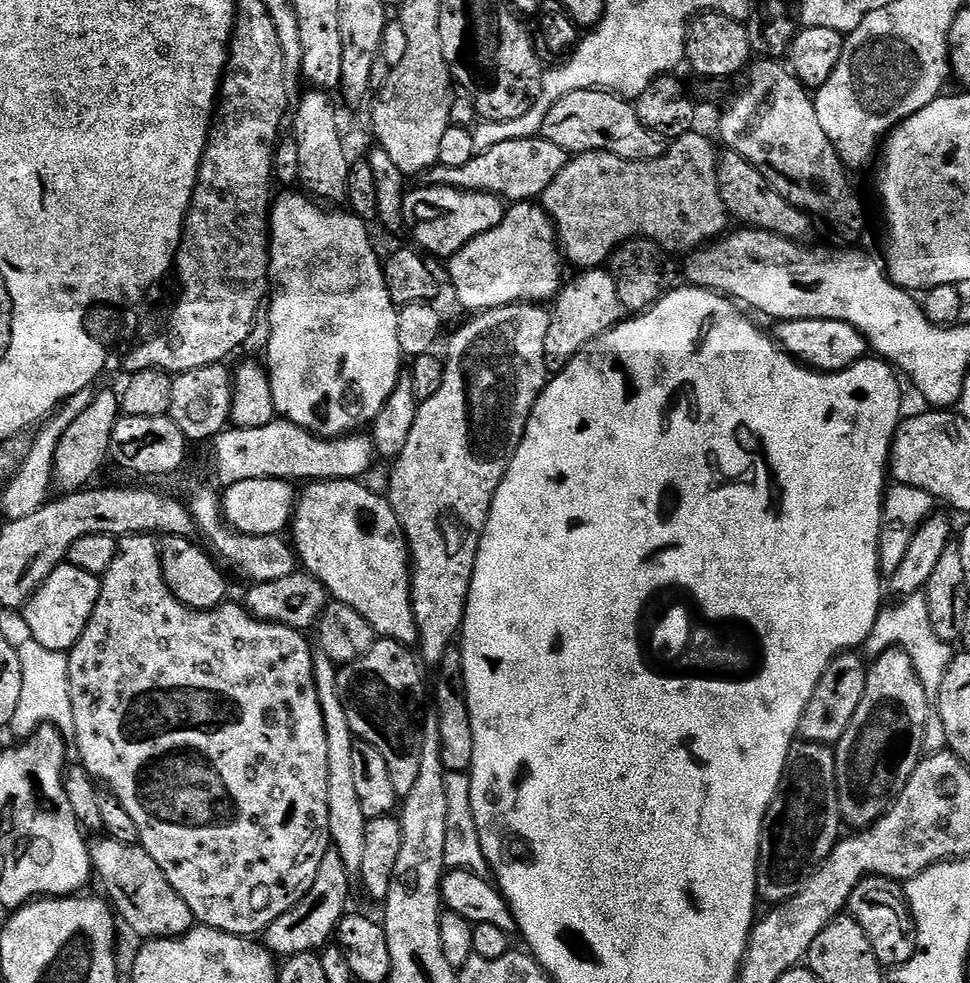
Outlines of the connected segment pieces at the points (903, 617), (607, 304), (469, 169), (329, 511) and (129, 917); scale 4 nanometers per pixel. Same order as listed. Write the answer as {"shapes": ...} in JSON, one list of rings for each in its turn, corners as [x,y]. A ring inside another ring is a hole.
{"shapes":[[[[924,594],[906,596],[896,602],[893,608],[885,607],[870,630],[866,641],[867,648],[869,657],[872,658],[882,655],[883,652],[888,652],[892,648],[899,648],[900,651],[907,654],[916,671],[916,677],[920,679],[921,686],[932,698],[940,693],[942,678],[946,678],[946,670],[954,655],[953,645],[938,638],[932,632],[928,598]]],[[[603,267],[580,270],[575,273],[577,276],[572,281],[565,283],[560,291],[556,293],[550,304],[550,315],[546,326],[546,338],[544,339],[544,361],[549,373],[560,372],[569,362],[575,358],[580,351],[591,342],[598,338],[603,332],[608,332],[621,320],[625,319],[626,310],[618,302],[616,293],[616,283],[612,278],[612,273]]],[[[539,134],[526,138],[514,138],[510,142],[492,144],[486,151],[477,152],[466,166],[439,166],[427,173],[427,183],[442,188],[459,188],[462,192],[489,192],[508,202],[532,202],[543,197],[544,191],[562,174],[570,154],[562,146],[554,146]]],[[[360,480],[312,482],[305,488],[308,489],[299,493],[290,523],[290,540],[299,567],[314,577],[335,603],[358,610],[358,614],[370,622],[377,637],[396,640],[405,646],[415,645],[418,633],[412,614],[410,553],[400,519],[394,514],[392,505],[383,495],[375,496]]],[[[101,838],[97,844],[91,845],[90,851],[95,879],[104,883],[107,899],[118,913],[123,927],[125,924],[134,935],[144,936],[140,938],[145,941],[184,936],[194,927],[190,906],[186,906],[174,886],[166,882],[166,874],[158,870],[158,862],[150,858],[145,848]]]]}

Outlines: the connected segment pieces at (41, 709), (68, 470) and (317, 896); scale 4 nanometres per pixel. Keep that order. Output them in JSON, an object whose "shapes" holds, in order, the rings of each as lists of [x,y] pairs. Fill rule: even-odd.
{"shapes":[[[[31,638],[19,646],[19,664],[22,666],[22,693],[8,730],[18,740],[28,739],[43,724],[49,724],[63,734],[65,741],[73,741],[77,731],[74,725],[73,702],[70,701],[69,660],[65,652],[48,651]]],[[[97,391],[86,407],[82,415],[66,429],[56,447],[54,454],[54,466],[52,467],[52,479],[61,493],[78,492],[87,489],[93,483],[92,480],[100,472],[104,463],[109,463],[110,434],[114,434],[114,426],[120,421],[120,398],[114,391]]],[[[335,850],[328,851],[322,858],[322,866],[318,866],[318,878],[314,878],[314,886],[286,914],[282,914],[262,933],[262,943],[273,956],[291,958],[307,952],[319,953],[335,937],[340,919],[346,915],[344,908],[348,904],[348,880],[350,873]]]]}

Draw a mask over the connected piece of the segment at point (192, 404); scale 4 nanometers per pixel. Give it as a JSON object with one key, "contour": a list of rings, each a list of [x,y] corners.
{"contour":[[[221,362],[202,366],[198,370],[186,370],[174,379],[174,391],[168,415],[182,430],[189,442],[208,440],[220,435],[229,427],[232,419],[232,378],[233,373],[227,363]]]}

